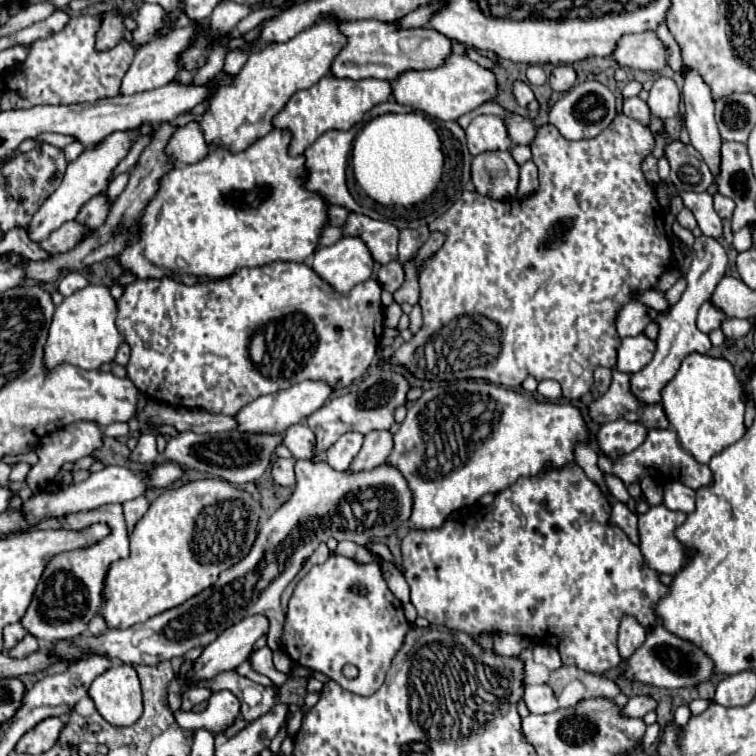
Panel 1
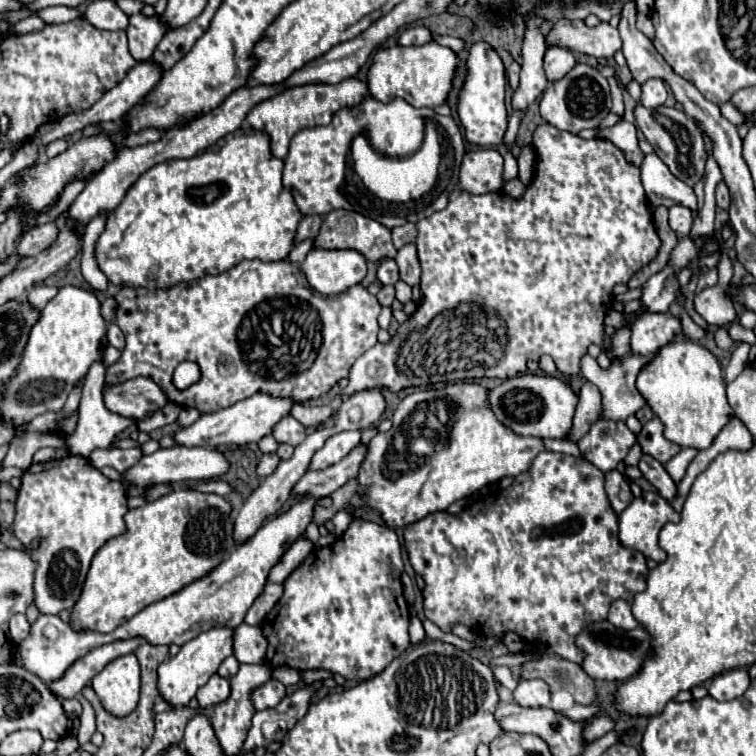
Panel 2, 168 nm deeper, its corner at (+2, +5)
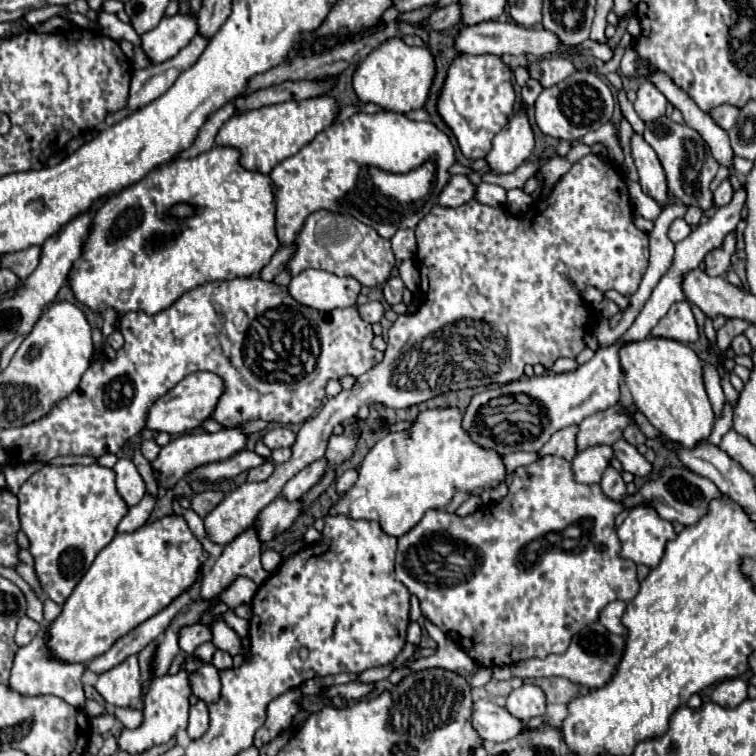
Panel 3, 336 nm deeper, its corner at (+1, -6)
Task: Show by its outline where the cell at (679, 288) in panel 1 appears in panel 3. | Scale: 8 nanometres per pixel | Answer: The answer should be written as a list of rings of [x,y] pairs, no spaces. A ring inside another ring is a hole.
[[[730,232],[728,238],[724,240],[722,248],[716,248],[706,254],[704,264],[706,264],[706,274],[708,276],[724,276],[728,266],[730,266],[730,256],[734,254],[736,246],[736,232]]]

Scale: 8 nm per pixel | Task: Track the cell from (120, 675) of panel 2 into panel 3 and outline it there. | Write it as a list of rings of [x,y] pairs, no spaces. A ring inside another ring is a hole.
[[[128,656],[118,666],[98,674],[98,682],[94,686],[102,694],[106,704],[130,706],[130,702],[134,702],[142,694],[138,658]]]

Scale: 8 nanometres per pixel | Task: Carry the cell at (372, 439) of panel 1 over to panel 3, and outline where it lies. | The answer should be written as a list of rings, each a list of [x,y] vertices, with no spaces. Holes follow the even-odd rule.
[[[276,498],[272,504],[268,504],[254,520],[254,530],[260,538],[260,542],[272,540],[276,534],[282,534],[288,530],[294,520],[300,516],[300,500],[288,502],[284,498]]]

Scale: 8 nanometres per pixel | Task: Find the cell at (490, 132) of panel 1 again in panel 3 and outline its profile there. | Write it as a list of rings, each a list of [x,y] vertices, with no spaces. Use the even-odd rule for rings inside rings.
[[[482,54],[456,56],[452,60],[436,108],[444,124],[454,132],[460,152],[470,160],[478,160],[488,154],[492,138],[504,128],[504,124],[508,124],[514,104],[516,92],[512,84],[512,72],[504,66],[500,56]]]

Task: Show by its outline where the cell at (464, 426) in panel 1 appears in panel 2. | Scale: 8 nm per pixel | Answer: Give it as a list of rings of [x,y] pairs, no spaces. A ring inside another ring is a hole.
[[[449,383],[441,389],[421,389],[409,393],[393,415],[393,427],[379,433],[369,441],[367,461],[359,471],[361,493],[367,489],[365,503],[379,511],[389,527],[407,527],[415,521],[425,519],[431,513],[445,511],[453,501],[469,497],[477,489],[495,483],[503,477],[517,477],[525,473],[535,455],[545,451],[545,443],[539,437],[523,437],[513,429],[505,427],[493,413],[489,403],[489,389],[477,383]]]

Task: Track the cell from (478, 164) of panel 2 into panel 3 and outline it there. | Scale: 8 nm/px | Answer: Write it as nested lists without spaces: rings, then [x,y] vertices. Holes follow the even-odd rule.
[[[452,176],[444,190],[438,194],[438,204],[446,208],[456,208],[468,200],[474,198],[474,184],[468,180],[468,176]]]

